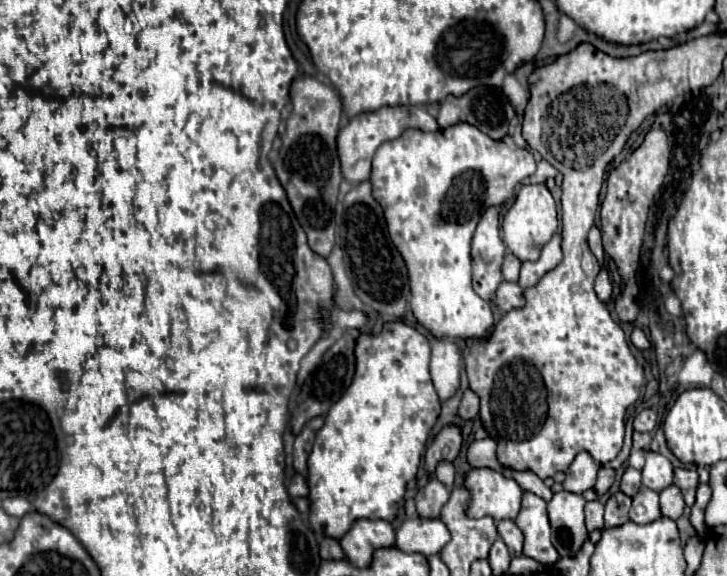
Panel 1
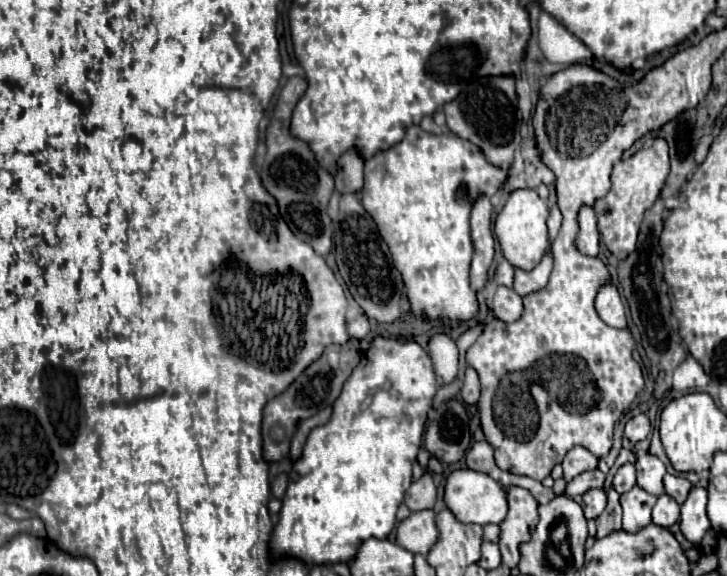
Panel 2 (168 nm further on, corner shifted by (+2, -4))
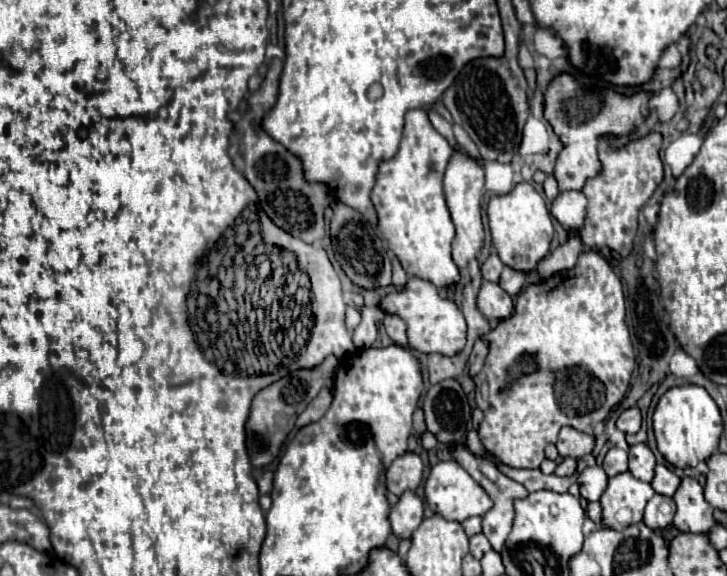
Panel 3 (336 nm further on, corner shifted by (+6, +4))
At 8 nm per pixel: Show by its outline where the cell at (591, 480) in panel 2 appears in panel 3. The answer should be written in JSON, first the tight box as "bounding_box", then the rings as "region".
{"bounding_box":[556,459,578,477],"region":[[[564,459],[558,467],[556,467],[556,475],[560,475],[560,477],[570,477],[570,475],[574,475],[576,473],[576,467],[578,467],[578,463],[574,461],[574,459]]]}

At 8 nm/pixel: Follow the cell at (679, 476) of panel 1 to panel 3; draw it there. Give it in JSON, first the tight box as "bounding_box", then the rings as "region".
{"bounding_box":[652,465,680,497],"region":[[[656,465],[656,475],[652,479],[652,487],[656,493],[672,497],[678,485],[680,485],[680,477],[676,473],[672,473],[666,465]]]}

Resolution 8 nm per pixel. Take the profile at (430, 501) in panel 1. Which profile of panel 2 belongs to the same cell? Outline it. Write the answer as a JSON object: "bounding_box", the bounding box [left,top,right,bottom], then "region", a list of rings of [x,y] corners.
{"bounding_box":[404,471,436,511],"region":[[[424,471],[424,475],[418,481],[412,481],[410,489],[404,493],[404,503],[410,511],[422,511],[432,509],[436,503],[436,485],[432,481],[432,475]]]}

